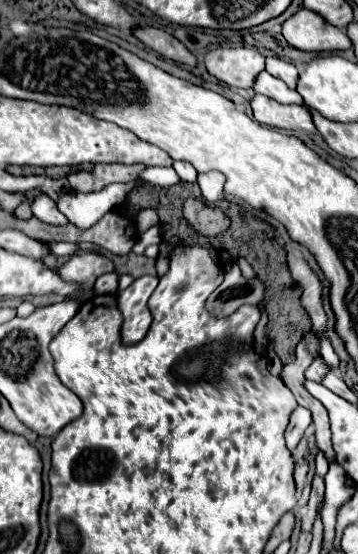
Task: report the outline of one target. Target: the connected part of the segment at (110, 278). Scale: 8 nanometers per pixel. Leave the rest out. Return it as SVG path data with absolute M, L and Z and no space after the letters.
M104 273L98 277L98 295L116 293L118 291L118 275L116 273Z

